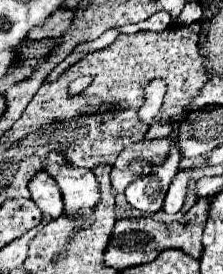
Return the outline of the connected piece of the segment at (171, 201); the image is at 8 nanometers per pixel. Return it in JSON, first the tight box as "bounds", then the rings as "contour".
{"bounds":[163,171,191,214],"contour":[[[181,171],[181,173],[175,175],[175,179],[173,179],[173,183],[171,183],[169,191],[167,191],[163,211],[168,214],[175,214],[183,207],[183,199],[187,195],[189,179],[191,179],[191,173],[189,171]]]}

